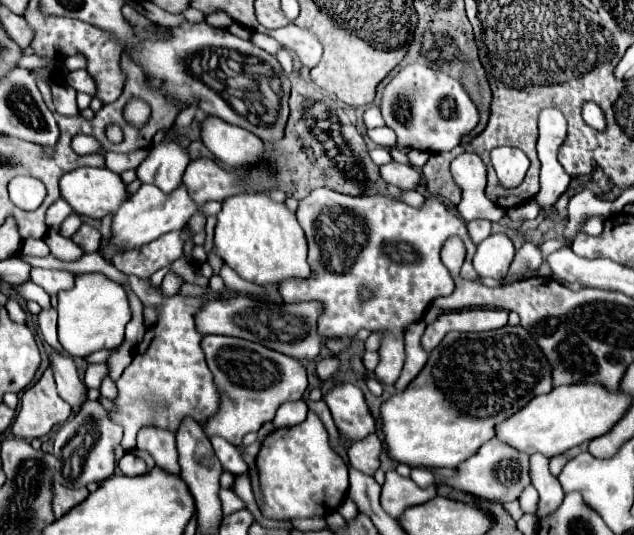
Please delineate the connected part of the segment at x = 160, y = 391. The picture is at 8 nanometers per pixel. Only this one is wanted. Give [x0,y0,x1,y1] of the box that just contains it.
[20,252,219,452]

